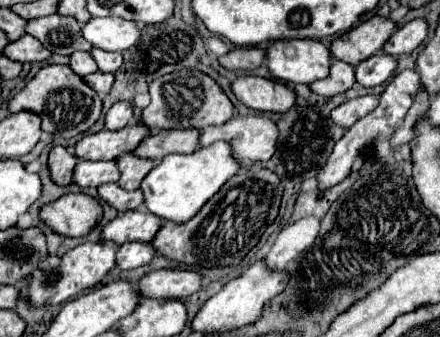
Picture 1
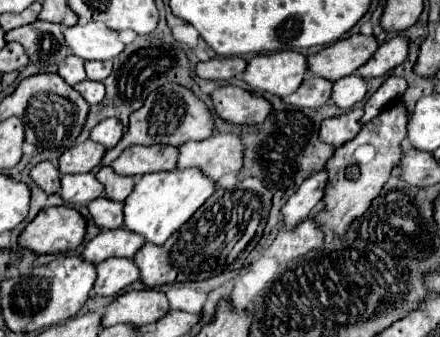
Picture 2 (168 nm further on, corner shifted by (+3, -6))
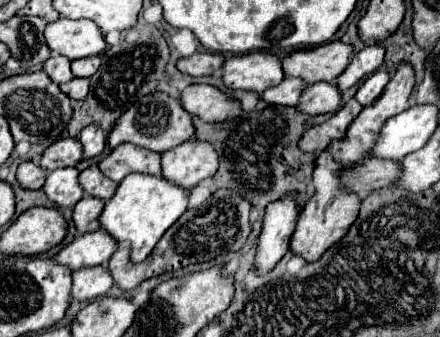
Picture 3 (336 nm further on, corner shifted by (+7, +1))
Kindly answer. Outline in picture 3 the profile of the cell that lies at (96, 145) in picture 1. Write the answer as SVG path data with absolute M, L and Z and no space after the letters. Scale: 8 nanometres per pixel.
M59 139L43 151L41 167L47 171L59 167L75 167L81 161L81 141L77 139Z

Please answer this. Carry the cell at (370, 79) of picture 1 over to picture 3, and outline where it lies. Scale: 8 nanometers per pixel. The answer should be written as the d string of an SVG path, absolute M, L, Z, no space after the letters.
M319 81L303 91L303 97L297 107L303 113L319 115L337 111L339 103L341 103L341 89L335 85L335 81Z

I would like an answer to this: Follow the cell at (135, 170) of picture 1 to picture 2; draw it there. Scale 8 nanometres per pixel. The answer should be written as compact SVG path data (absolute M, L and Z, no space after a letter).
M103 166L103 168L95 174L95 178L105 186L103 196L109 198L109 200L115 200L115 202L123 202L123 200L129 196L129 192L133 190L133 186L135 186L135 184L133 184L133 178L117 176L111 166Z

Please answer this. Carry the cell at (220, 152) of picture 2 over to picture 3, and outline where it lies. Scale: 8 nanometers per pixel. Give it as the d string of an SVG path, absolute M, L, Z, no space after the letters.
M191 137L163 153L163 177L191 189L201 179L215 175L219 161L221 155L213 149L213 145L209 145L209 141L197 141L197 137Z

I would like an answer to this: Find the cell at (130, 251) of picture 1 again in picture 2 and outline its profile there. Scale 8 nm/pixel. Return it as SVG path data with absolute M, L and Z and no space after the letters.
M105 260L97 264L97 278L93 284L95 296L117 296L119 290L127 288L137 280L137 268L133 268L133 260Z

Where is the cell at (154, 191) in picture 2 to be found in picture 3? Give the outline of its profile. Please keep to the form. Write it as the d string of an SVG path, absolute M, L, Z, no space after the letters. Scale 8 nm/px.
M133 173L119 183L117 193L107 201L99 221L101 221L101 227L111 237L115 237L119 243L127 241L131 245L133 261L143 261L157 245L161 235L185 213L187 205L189 205L187 189L173 185L173 181L165 181L165 177L161 175Z

